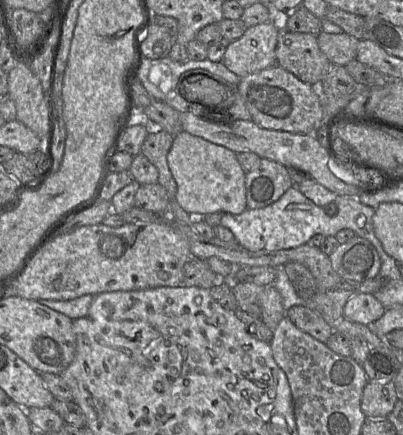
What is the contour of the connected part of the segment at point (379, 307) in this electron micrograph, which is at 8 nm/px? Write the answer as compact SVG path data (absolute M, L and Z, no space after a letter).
M357 294L351 297L344 306L343 318L369 326L379 320L386 309L372 294Z

